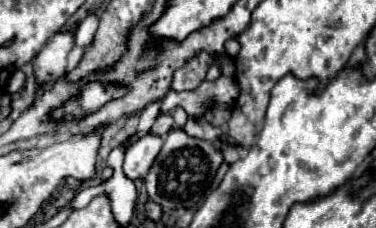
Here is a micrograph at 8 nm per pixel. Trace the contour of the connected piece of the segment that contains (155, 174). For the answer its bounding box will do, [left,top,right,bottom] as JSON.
[143,129,223,209]

